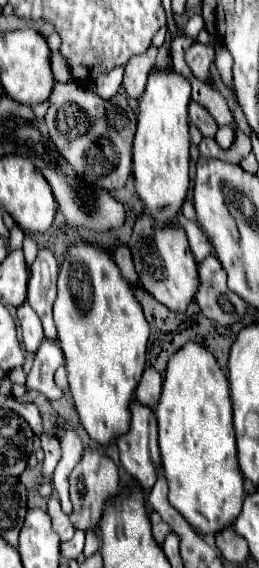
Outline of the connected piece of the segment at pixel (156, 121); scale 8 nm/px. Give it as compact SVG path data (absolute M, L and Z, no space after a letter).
M153 70L149 74L145 92L139 98L137 130L133 138L133 178L135 178L135 190L145 206L145 212L149 212L159 226L167 226L175 220L189 190L189 116L187 116L189 100L191 100L189 80L171 70Z

